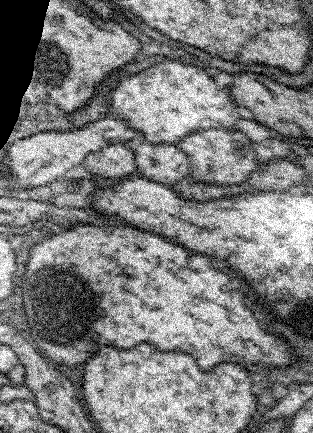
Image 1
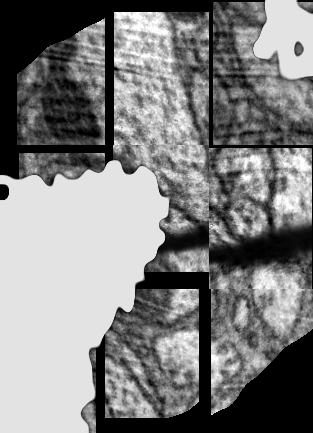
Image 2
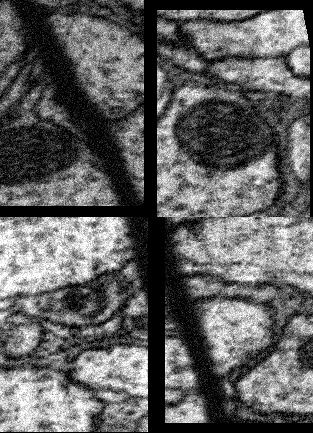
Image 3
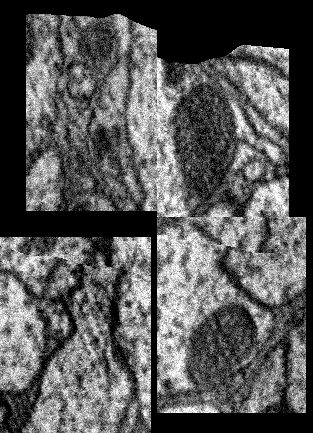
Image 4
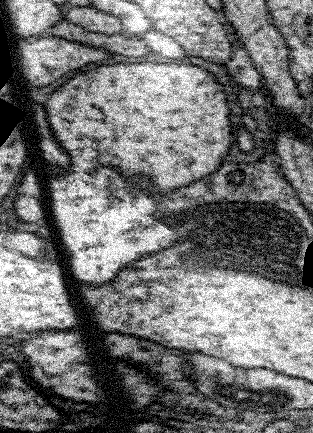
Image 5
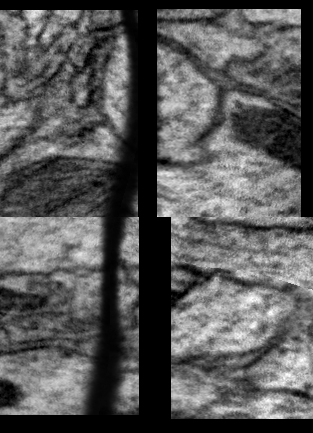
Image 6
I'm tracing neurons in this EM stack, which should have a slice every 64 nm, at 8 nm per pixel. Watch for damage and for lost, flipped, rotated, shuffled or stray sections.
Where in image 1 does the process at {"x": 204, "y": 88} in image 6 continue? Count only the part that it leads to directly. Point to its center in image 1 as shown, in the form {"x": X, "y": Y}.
{"x": 159, "y": 403}

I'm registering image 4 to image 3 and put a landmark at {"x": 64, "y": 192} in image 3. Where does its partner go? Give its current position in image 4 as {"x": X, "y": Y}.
{"x": 161, "y": 163}

